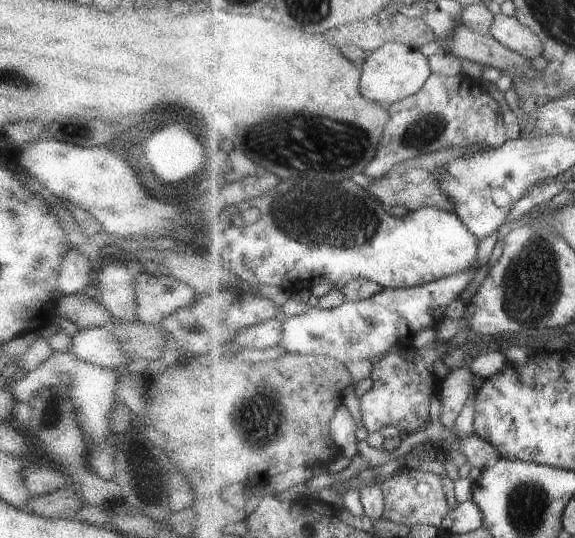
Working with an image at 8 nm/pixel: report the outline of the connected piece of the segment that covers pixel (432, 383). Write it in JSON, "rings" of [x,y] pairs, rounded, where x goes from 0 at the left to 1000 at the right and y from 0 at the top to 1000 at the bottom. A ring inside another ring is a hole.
{"rings":[[[762,638],[750,647],[727,651],[717,673],[706,673],[697,649],[680,652],[661,675],[652,677],[652,721],[628,740],[631,792],[642,803],[661,803],[668,792],[696,794],[703,807],[737,799],[748,788],[748,751],[763,734],[767,706],[755,693],[755,673],[783,656],[786,643]]]}

